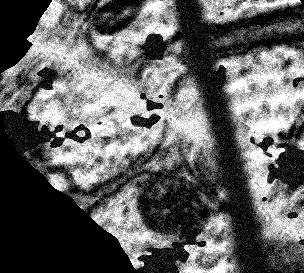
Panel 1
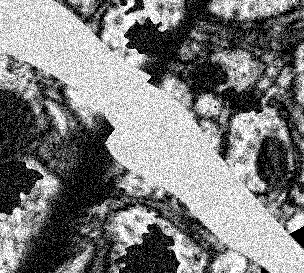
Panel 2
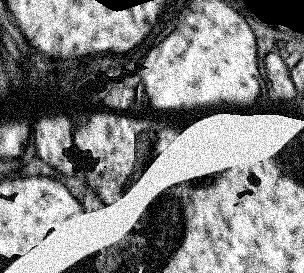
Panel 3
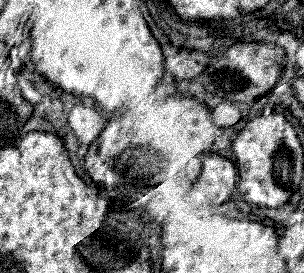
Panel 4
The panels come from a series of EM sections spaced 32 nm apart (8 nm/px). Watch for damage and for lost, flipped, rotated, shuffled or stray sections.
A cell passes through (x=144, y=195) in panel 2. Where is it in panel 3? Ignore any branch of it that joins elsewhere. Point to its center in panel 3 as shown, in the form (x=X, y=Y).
(x=53, y=139)

